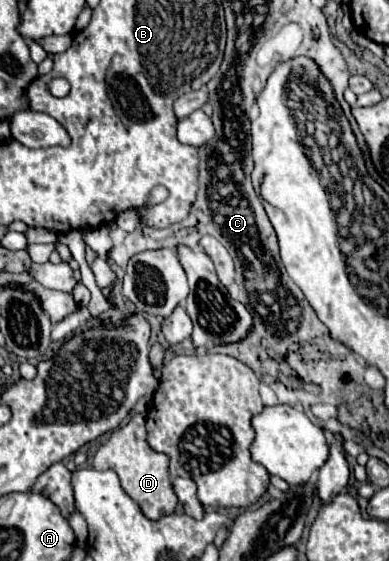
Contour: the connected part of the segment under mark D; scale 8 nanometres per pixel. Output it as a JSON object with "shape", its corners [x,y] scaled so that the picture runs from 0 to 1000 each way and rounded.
{"shape":[[[362,738],[342,742],[321,759],[296,766],[285,774],[285,784],[265,791],[244,816],[239,816],[244,838],[296,838],[316,873],[357,898],[362,913],[383,927],[409,927],[424,916],[440,916],[455,902],[450,877],[440,870],[440,852],[429,841],[429,813],[388,806],[378,791],[378,770],[373,770],[373,745]]]}

